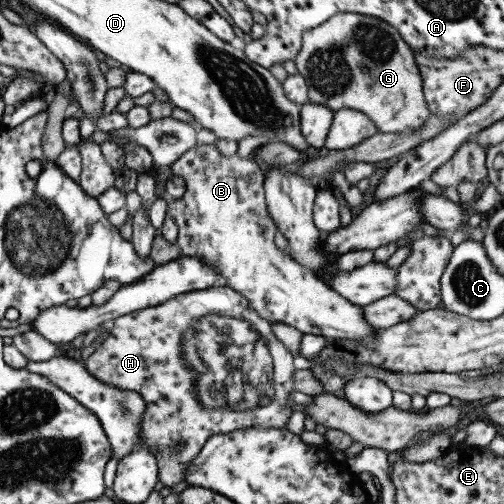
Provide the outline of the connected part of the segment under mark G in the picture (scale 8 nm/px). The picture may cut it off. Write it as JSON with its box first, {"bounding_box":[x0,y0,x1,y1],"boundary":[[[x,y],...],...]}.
{"bounding_box":[293,13,431,133],"boundary":[[[337,13],[334,14],[334,16],[332,16],[329,20],[326,20],[326,22],[322,22],[320,26],[316,26],[314,29],[306,30],[305,33],[302,34],[302,41],[301,50],[299,51],[298,56],[293,58],[293,61],[296,64],[298,73],[307,80],[306,85],[308,85],[309,90],[309,103],[325,105],[332,111],[342,109],[358,110],[359,112],[366,114],[366,117],[370,118],[370,121],[376,125],[376,128],[380,133],[418,132],[418,128],[424,125],[424,122],[426,122],[429,118],[431,111],[428,109],[424,97],[424,89],[422,89],[422,75],[420,75],[420,69],[418,69],[416,59],[414,59],[414,53],[408,47],[408,44],[400,37],[400,34],[387,22],[362,14]]]}

